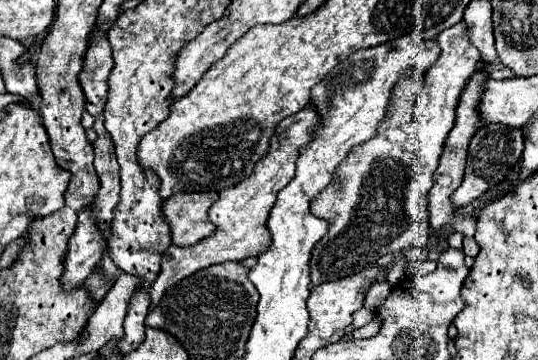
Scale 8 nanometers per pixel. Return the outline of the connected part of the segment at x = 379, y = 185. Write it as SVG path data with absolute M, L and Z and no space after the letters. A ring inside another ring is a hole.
M465 22L443 30L435 42L441 52L437 62L425 70L423 88L415 88L411 74L401 76L377 136L355 146L339 166L335 174L337 182L313 200L313 212L325 220L329 218L329 232L311 256L313 286L355 274L389 252L399 254L427 244L427 194L433 186L431 176L439 166L443 142L455 126L459 96L469 78L481 70L479 54L467 36Z

